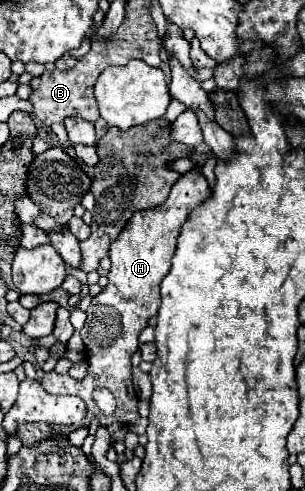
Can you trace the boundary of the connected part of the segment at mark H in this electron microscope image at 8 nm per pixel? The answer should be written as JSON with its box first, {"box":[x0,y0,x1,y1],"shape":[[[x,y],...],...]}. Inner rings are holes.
{"box":[41,172,209,426],"shape":[[[199,172],[183,174],[171,188],[169,198],[155,208],[135,212],[127,222],[123,232],[113,240],[109,248],[111,272],[109,284],[93,298],[87,308],[87,320],[81,328],[81,336],[85,342],[85,356],[89,362],[89,372],[83,380],[73,380],[71,376],[61,376],[57,372],[47,372],[41,380],[43,388],[51,394],[77,394],[89,404],[89,416],[85,416],[85,426],[91,418],[99,420],[99,426],[109,426],[113,422],[131,424],[139,418],[137,396],[131,382],[131,356],[139,348],[139,334],[147,326],[147,320],[157,314],[161,304],[159,284],[171,270],[171,258],[177,248],[177,238],[183,224],[189,220],[189,214],[209,198],[209,186],[205,176]],[[105,386],[117,398],[117,410],[113,416],[103,416],[95,406],[91,394],[93,388]]]}

